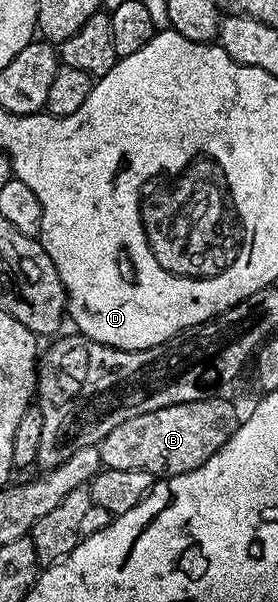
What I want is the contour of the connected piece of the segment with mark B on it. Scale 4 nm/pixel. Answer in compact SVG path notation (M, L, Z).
M210 394L203 400L195 402L179 402L175 406L163 406L163 410L151 410L147 414L139 414L135 418L127 418L107 438L103 438L99 445L101 450L101 463L111 470L143 470L154 478L178 476L195 470L211 454L215 454L231 438L237 428L239 415L233 409L229 400L224 400L221 394Z

